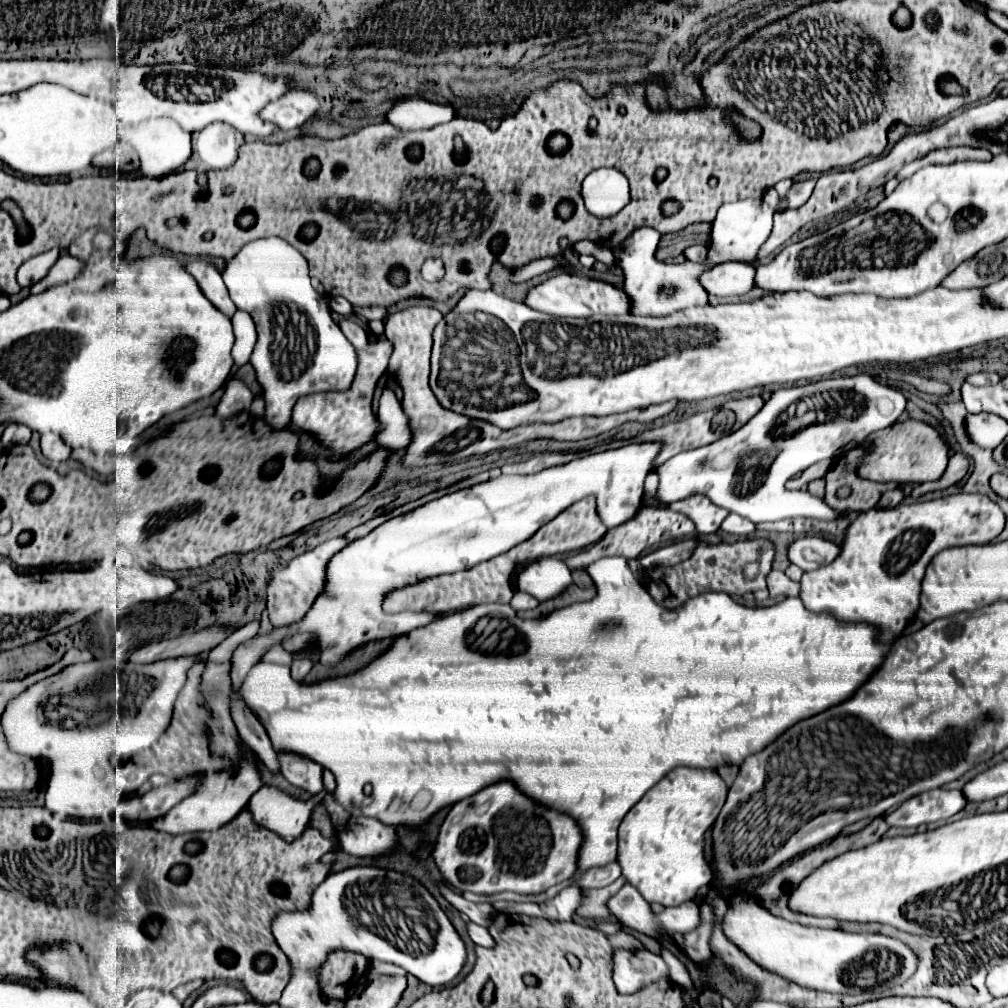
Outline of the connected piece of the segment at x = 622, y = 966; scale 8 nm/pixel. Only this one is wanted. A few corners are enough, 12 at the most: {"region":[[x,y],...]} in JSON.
{"region":[[648,950],[614,954],[614,984],[634,994],[668,976],[662,956]]}

